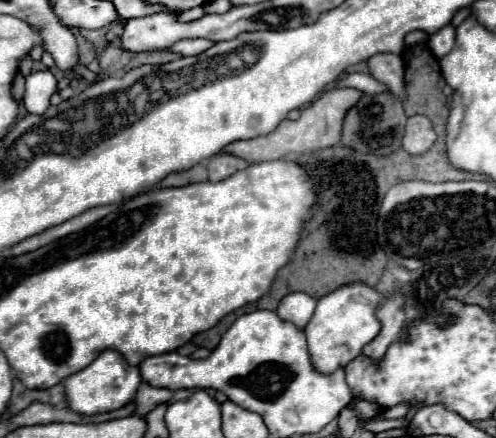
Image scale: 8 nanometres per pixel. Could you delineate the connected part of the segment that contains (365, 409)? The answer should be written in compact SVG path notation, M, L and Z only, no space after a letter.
M363 400L363 402L357 402L357 412L359 412L359 418L361 418L361 420L367 420L367 418L375 418L375 416L379 416L381 406L379 406L377 402Z

